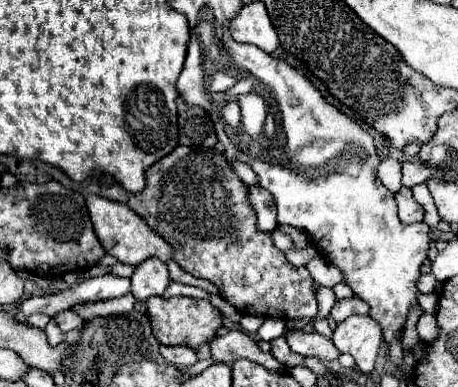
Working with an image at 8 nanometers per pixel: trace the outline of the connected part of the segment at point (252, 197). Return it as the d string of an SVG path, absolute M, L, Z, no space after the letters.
M254 184L248 188L248 202L250 202L252 210L256 212L256 226L262 232L272 232L278 226L278 222L276 222L276 210L274 210L270 192L266 192L262 186Z

